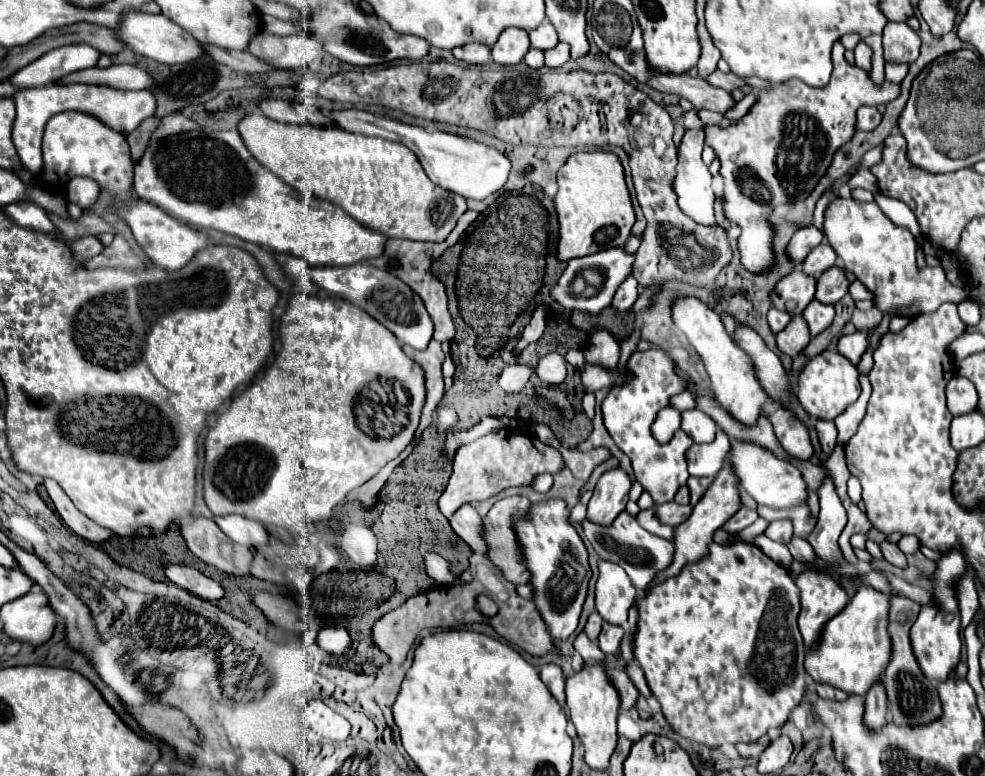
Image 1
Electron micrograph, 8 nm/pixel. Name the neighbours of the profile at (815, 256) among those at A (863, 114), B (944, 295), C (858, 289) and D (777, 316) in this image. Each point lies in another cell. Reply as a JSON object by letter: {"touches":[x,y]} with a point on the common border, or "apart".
{"A":"apart","B":{"touches":[833,249]},"C":"apart","D":"apart"}

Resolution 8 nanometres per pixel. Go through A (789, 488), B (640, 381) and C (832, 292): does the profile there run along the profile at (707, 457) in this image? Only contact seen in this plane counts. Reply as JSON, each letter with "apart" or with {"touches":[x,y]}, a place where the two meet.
{"A":{"touches":[729,451]},"B":{"touches":[687,461]},"C":"apart"}

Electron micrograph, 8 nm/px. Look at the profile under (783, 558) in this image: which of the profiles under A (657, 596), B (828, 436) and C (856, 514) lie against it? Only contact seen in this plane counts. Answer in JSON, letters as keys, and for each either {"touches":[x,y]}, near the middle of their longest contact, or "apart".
{"A":{"touches":[768,556]},"B":"apart","C":"apart"}

